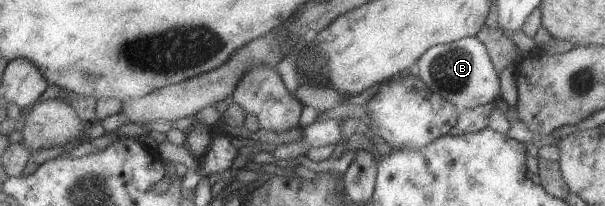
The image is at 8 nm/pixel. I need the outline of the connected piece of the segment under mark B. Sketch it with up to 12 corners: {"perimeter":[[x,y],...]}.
{"perimeter":[[473,37],[428,48],[417,76],[457,109],[500,104]]}

